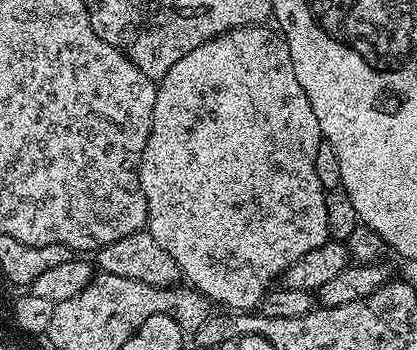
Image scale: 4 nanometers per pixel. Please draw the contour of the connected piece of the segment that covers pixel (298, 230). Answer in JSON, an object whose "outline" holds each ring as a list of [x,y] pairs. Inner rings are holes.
{"outline":[[[248,24],[246,28],[219,34],[203,42],[203,46],[195,46],[191,54],[183,54],[183,58],[179,58],[179,62],[175,62],[175,66],[171,66],[157,84],[151,134],[141,155],[141,189],[149,207],[148,232],[159,246],[163,246],[163,250],[167,250],[167,254],[171,254],[171,258],[175,258],[184,279],[192,287],[214,305],[221,304],[217,306],[238,312],[256,309],[291,262],[299,262],[303,254],[315,250],[315,246],[323,246],[330,239],[325,201],[327,189],[319,182],[319,174],[315,174],[315,150],[319,150],[323,142],[319,118],[315,118],[315,110],[311,110],[311,102],[303,86],[299,86],[299,78],[295,78],[295,66],[291,66],[291,50],[285,37],[280,31],[270,28],[265,24]]]}

